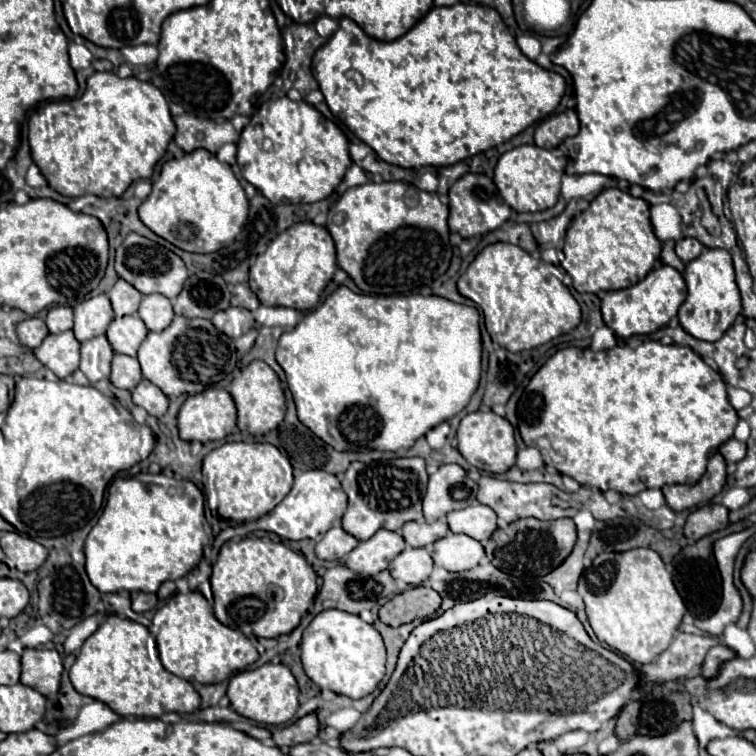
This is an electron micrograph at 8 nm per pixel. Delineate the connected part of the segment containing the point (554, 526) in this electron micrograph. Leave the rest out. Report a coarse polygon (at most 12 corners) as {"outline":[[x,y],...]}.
{"outline":[[522,518],[484,544],[510,576],[544,576],[570,554],[576,526]]}

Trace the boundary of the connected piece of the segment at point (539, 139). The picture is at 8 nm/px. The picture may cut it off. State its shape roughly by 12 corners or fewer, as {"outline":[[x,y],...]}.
{"outline":[[566,110],[536,126],[534,142],[556,148],[578,134],[578,116]]}

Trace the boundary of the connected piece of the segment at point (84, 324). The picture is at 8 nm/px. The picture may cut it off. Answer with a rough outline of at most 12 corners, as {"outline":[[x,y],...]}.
{"outline":[[106,294],[73,306],[78,342],[106,334],[114,312]]}

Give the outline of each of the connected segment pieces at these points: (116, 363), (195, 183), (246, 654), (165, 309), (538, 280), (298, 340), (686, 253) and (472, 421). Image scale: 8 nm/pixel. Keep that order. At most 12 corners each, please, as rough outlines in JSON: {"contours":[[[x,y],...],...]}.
{"contours":[[[126,354],[112,360],[110,382],[132,390],[140,380],[138,360]],[[206,150],[162,166],[140,220],[186,252],[232,244],[248,198]],[[200,592],[152,618],[164,668],[216,684],[258,660]],[[166,296],[142,298],[138,316],[148,330],[160,332],[174,310]],[[496,242],[458,292],[510,352],[580,324],[560,267]],[[338,286],[280,336],[298,418],[408,450],[480,382],[480,314]],[[676,242],[688,296],[680,326],[720,340],[742,310],[730,254]],[[494,412],[460,420],[458,452],[478,470],[516,462],[510,422]]]}

